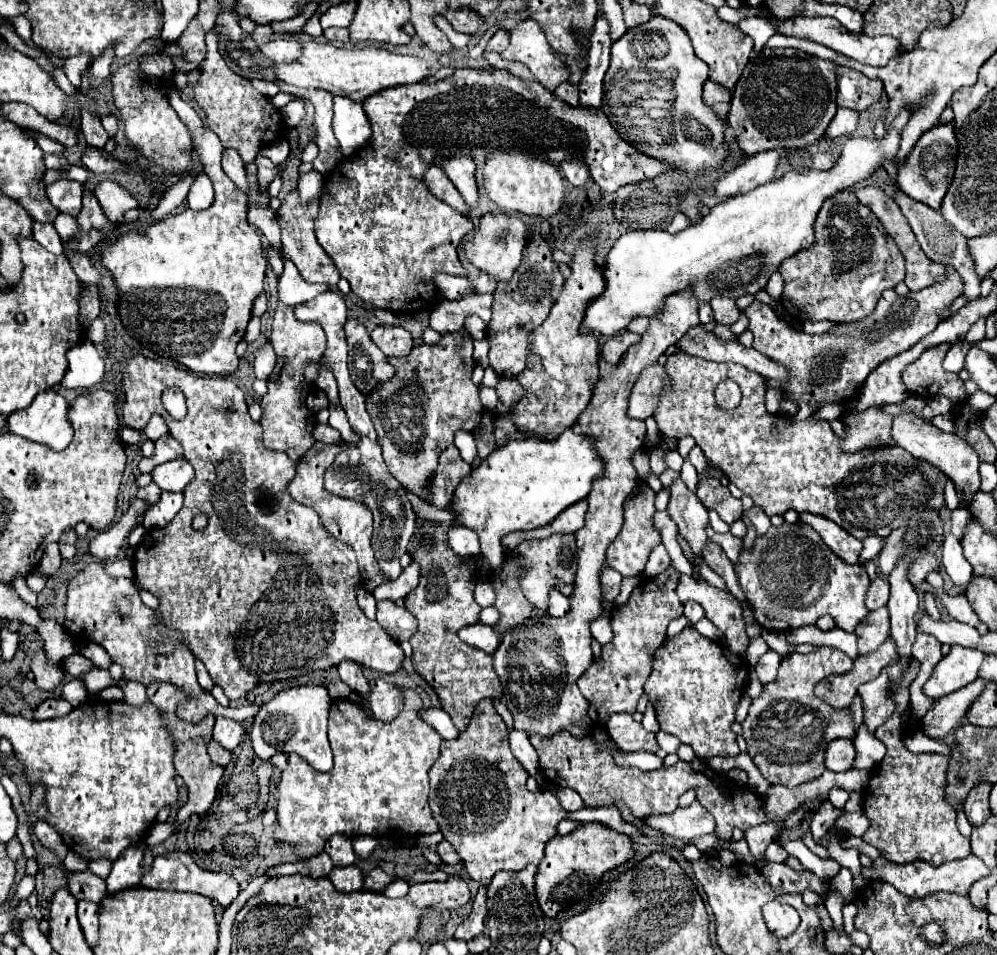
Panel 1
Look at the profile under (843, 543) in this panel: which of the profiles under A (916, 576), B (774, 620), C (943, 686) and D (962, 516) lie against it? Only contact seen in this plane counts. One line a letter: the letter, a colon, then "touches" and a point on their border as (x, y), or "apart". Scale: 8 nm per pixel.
A: apart
B: touches (824, 541)
C: apart
D: apart

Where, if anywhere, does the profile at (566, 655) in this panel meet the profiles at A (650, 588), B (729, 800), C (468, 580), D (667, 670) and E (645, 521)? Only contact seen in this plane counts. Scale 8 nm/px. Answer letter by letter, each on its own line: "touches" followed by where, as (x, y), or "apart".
A: touches (584, 695)
B: touches (545, 735)
C: touches (497, 675)
D: apart
E: touches (622, 524)

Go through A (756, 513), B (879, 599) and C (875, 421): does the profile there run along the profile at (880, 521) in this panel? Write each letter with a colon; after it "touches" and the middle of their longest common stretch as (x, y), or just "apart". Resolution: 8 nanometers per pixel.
A: touches (763, 510)
B: apart
C: touches (857, 451)

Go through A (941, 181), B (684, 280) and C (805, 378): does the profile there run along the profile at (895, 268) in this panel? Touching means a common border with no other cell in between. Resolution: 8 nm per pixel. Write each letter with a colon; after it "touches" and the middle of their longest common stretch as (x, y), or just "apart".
A: apart
B: touches (813, 227)
C: touches (872, 310)

